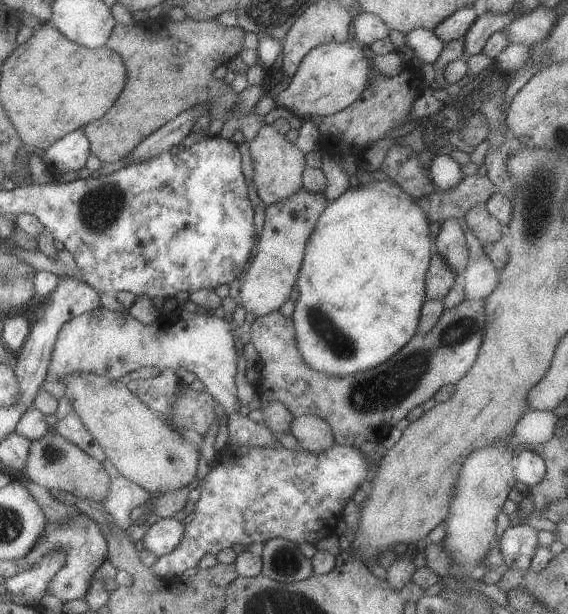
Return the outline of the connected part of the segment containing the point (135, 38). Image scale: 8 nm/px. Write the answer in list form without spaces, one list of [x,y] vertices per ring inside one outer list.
[[[189,18],[181,21],[167,21],[162,19],[151,19],[146,24],[117,24],[115,22],[109,38],[105,42],[107,49],[113,50],[121,56],[127,80],[119,94],[119,98],[103,114],[102,118],[89,122],[83,127],[83,132],[90,145],[90,152],[94,154],[101,164],[111,164],[127,157],[130,152],[139,145],[149,134],[158,130],[163,124],[178,116],[181,112],[193,108],[193,106],[205,106],[212,104],[216,109],[212,113],[214,118],[231,119],[233,114],[220,111],[227,104],[235,108],[237,95],[230,86],[221,79],[213,77],[216,67],[225,66],[233,57],[239,55],[243,48],[245,32],[235,26],[223,26],[217,22],[217,18],[205,21],[195,21]]]

